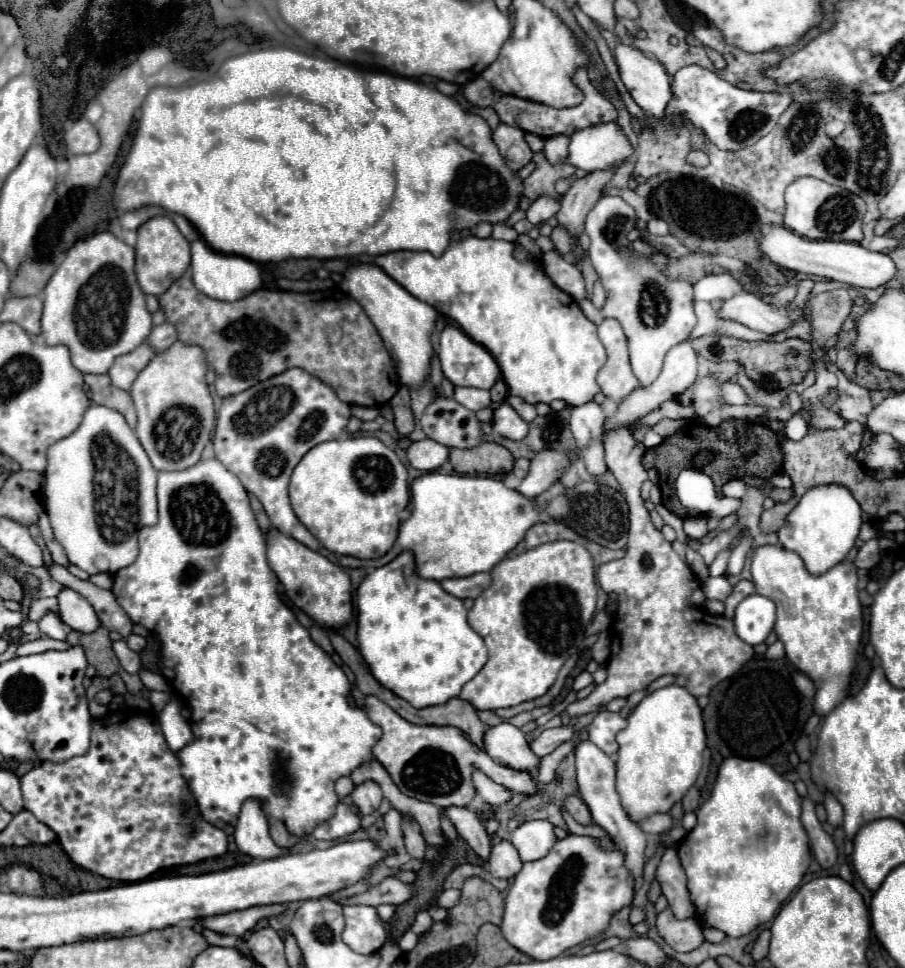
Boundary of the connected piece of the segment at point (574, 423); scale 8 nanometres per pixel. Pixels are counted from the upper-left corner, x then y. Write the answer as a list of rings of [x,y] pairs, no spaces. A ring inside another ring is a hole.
[[[595,402],[571,408],[571,432],[581,450],[581,458],[593,476],[599,476],[607,470],[603,460],[603,422],[605,414]]]

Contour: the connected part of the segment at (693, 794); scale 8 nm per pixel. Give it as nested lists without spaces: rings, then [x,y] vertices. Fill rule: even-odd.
[[[691,788],[685,796],[683,796],[683,810],[685,812],[695,812],[699,806],[699,790]]]

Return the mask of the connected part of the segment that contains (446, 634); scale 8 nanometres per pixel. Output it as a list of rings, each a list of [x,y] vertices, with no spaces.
[[[401,552],[389,564],[371,570],[359,584],[357,640],[359,652],[369,664],[371,674],[415,708],[445,704],[459,696],[465,682],[469,682],[487,662],[485,642],[467,624],[467,608],[463,606],[463,600],[445,592],[437,580],[421,578],[415,572],[415,556],[411,556],[411,552]]]

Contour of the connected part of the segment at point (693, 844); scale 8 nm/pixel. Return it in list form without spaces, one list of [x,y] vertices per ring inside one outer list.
[[[735,756],[723,760],[709,800],[697,812],[697,826],[677,848],[703,924],[737,938],[777,914],[811,862],[799,814],[801,796],[769,764]]]

